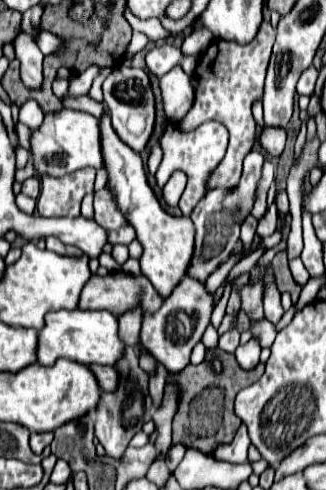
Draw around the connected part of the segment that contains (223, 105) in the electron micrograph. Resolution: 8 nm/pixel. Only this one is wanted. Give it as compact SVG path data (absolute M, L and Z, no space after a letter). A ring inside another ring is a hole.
M265 20L259 34L255 36L255 40L249 42L247 46L239 46L237 42L213 40L211 46L199 58L195 76L199 78L201 86L195 94L195 102L193 102L189 114L179 122L179 128L193 130L197 124L203 124L205 120L217 120L229 130L227 154L221 160L221 164L215 168L215 172L211 174L209 188L219 188L219 186L235 188L241 178L243 158L249 154L249 150L253 148L255 138L257 138L251 104L255 98L261 98L261 94L263 94L264 80L275 37L276 29L269 24L269 20ZM221 76L225 76L225 78L221 78Z

